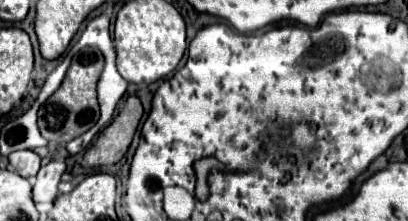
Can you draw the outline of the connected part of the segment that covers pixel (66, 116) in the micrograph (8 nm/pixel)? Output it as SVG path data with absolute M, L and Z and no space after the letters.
M86 47L72 57L70 69L68 69L62 85L48 99L48 105L42 105L38 111L38 127L40 127L40 133L44 139L64 145L94 127L94 123L100 117L98 101L96 101L96 83L98 83L102 69L104 69L104 57L94 47Z

